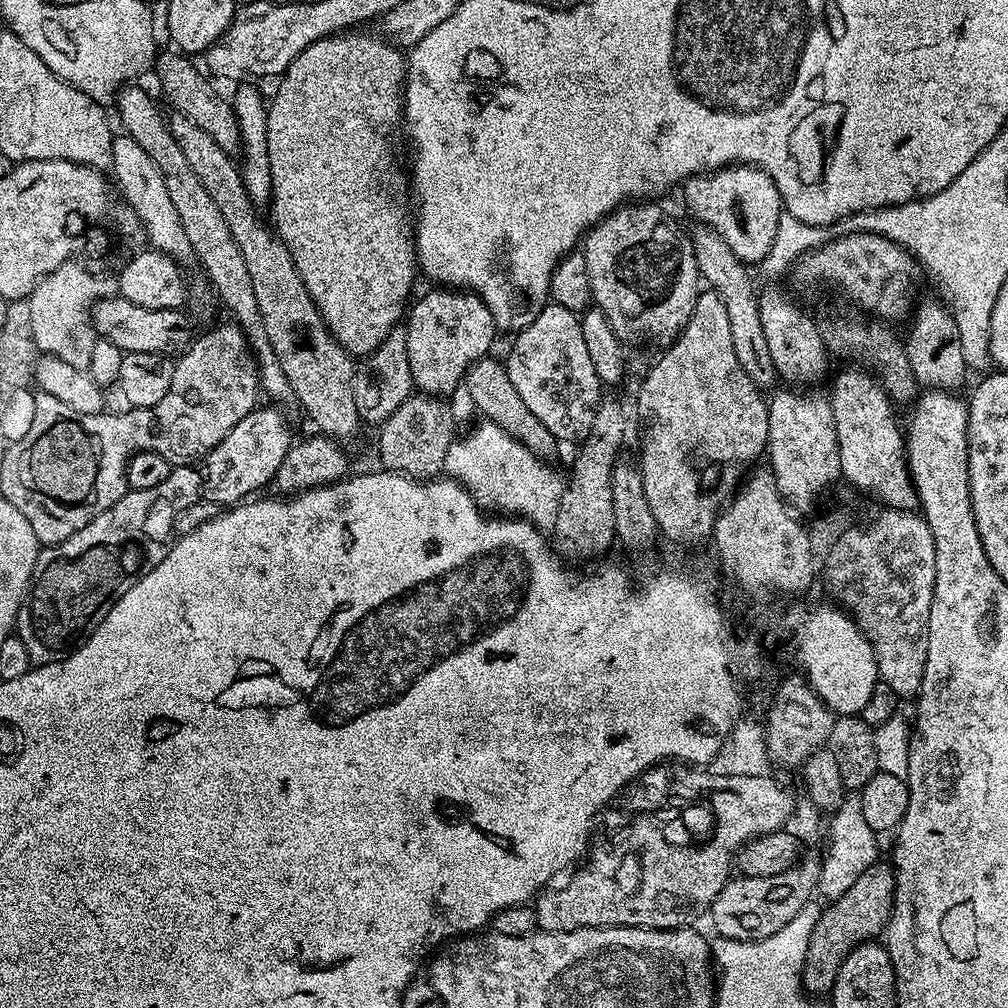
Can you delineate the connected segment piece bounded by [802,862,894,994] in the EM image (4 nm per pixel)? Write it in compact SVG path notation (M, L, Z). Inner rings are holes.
M877 862L858 875L854 884L836 900L831 901L821 911L810 934L808 953L805 956L802 984L809 993L831 993L832 981L849 952L858 944L872 942L885 931L892 913L892 893L894 891L894 872L887 863Z

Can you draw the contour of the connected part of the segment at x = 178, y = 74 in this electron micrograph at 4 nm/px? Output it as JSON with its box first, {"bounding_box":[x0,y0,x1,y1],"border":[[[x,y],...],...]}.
{"bounding_box":[154,50,240,154],"border":[[[176,50],[171,51],[161,51],[154,60],[154,73],[156,72],[157,78],[160,79],[160,88],[164,91],[165,98],[176,107],[175,111],[179,115],[185,116],[187,120],[194,122],[194,126],[210,134],[222,150],[229,154],[235,153],[240,147],[240,131],[236,125],[236,115],[232,112],[231,103],[216,93],[215,86],[211,84],[213,81],[203,71],[200,73],[188,61],[191,59],[187,55]]]}

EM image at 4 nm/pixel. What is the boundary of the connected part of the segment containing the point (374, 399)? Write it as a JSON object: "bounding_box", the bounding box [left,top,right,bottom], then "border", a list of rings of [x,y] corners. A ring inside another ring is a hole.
{"bounding_box":[352,326,413,426],"border":[[[397,326],[390,330],[385,340],[368,356],[359,361],[352,377],[354,405],[357,406],[359,419],[366,425],[379,426],[402,406],[407,396],[413,395],[412,375],[406,354],[404,328]]]}

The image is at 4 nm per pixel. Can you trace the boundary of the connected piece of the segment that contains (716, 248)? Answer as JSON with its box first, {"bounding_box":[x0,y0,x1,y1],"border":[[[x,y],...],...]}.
{"bounding_box":[690,226,778,389],"border":[[[700,226],[697,229],[697,232],[691,233],[690,236],[692,253],[696,259],[696,271],[702,277],[703,283],[704,280],[708,283],[705,285],[711,291],[720,293],[722,306],[726,306],[726,315],[730,318],[730,338],[734,341],[734,354],[738,358],[738,366],[746,370],[746,378],[755,382],[757,388],[771,389],[771,384],[777,383],[778,377],[774,358],[770,358],[770,346],[766,346],[766,334],[762,334],[758,288],[752,285],[752,280],[748,277],[749,269],[744,261],[737,258],[730,246],[726,246],[723,238],[711,228]]]}

